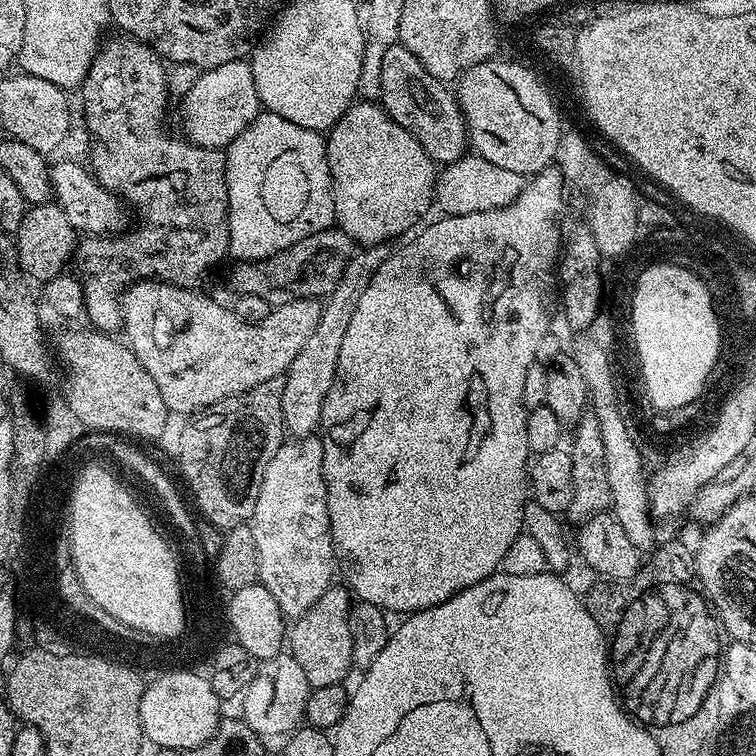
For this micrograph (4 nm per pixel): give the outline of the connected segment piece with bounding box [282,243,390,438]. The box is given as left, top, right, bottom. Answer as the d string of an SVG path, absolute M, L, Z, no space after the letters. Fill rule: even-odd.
M387 243L361 247L356 256L350 258L350 266L346 266L336 289L323 301L321 318L314 334L309 336L306 346L302 347L283 375L282 418L284 431L289 437L311 436L320 428L322 406L326 402L326 394L330 394L330 386L338 370L338 353L342 350L346 326L350 326L350 318L354 318L358 298L362 298L362 294L370 286L370 278L378 274L378 270L388 261L389 255L390 248Z

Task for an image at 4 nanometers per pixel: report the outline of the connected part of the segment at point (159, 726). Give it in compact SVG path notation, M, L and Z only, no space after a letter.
M168 672L157 675L151 691L142 694L140 721L145 741L156 748L193 748L202 746L218 729L222 701L214 694L212 681L196 672Z

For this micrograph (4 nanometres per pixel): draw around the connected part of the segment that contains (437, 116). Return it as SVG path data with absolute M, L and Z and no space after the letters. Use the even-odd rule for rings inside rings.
M396 43L382 56L380 104L426 150L433 163L449 164L467 151L467 128L455 93L445 81L434 78L403 44Z

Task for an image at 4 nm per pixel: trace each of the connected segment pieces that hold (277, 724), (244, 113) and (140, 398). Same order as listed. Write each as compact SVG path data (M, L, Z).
M281 654L269 660L259 661L258 667L252 673L250 686L242 693L242 719L262 738L287 737L295 732L304 720L309 691L306 673L291 654Z
M244 60L205 69L194 82L193 89L183 96L181 104L185 137L203 148L221 150L227 149L262 110L252 67Z
M89 331L64 332L57 338L56 344L54 340L55 355L68 371L66 389L71 393L72 408L88 424L97 425L100 434L123 434L137 441L152 440L162 435L170 413L162 402L154 379L150 378L127 343L119 344L112 334Z

